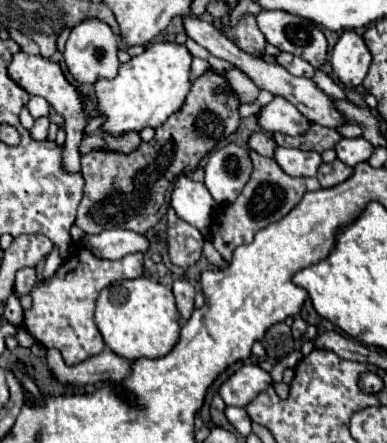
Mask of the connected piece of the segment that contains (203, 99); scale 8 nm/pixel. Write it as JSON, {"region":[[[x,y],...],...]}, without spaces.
{"region":[[[211,70],[197,78],[181,110],[169,116],[169,120],[157,128],[153,142],[141,144],[135,152],[119,154],[99,150],[81,156],[85,192],[75,224],[85,234],[99,234],[109,228],[125,228],[145,234],[165,216],[173,182],[185,174],[185,170],[195,170],[201,158],[239,126],[237,94],[217,94],[217,86],[227,86],[227,82]]]}

